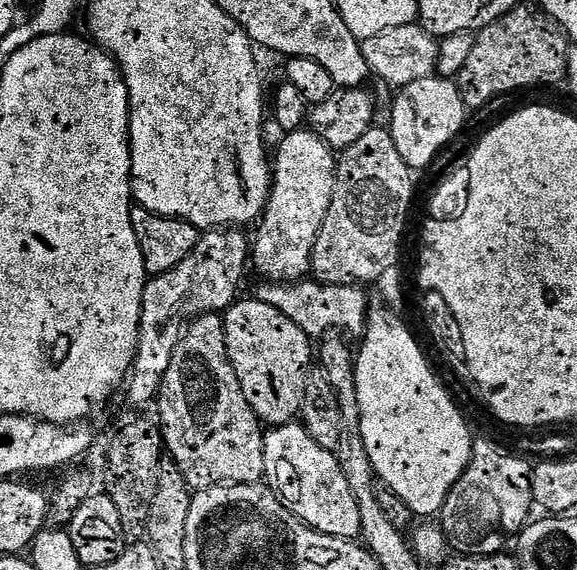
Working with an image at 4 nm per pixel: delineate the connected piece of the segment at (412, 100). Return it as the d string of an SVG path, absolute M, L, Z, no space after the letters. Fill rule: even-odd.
M431 76L401 87L390 110L388 129L400 156L415 171L422 170L458 133L466 122L468 111L458 91L457 81Z

